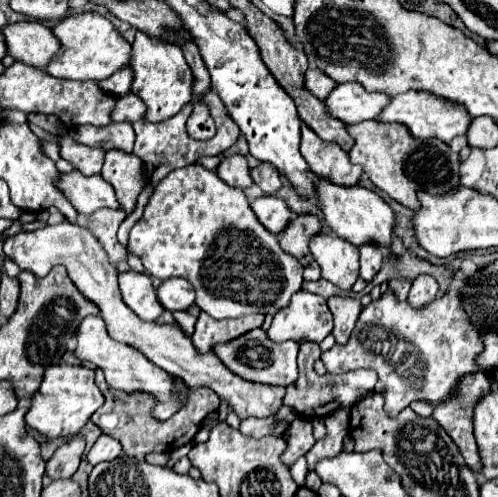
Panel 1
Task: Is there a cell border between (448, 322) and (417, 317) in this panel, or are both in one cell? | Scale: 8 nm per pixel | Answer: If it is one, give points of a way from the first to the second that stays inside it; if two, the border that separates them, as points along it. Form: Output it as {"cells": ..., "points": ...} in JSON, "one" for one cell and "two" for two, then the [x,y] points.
{"cells":"one","points":[[430,329]]}

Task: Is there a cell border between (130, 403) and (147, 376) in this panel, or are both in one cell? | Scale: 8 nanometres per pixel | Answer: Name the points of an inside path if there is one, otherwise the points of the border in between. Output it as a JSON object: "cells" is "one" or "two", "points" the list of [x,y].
{"cells":"two","points":[[110,385],[112,388],[128,391],[129,393],[144,391],[153,394],[153,397],[156,397],[158,401],[158,405],[153,409],[154,418]]}

